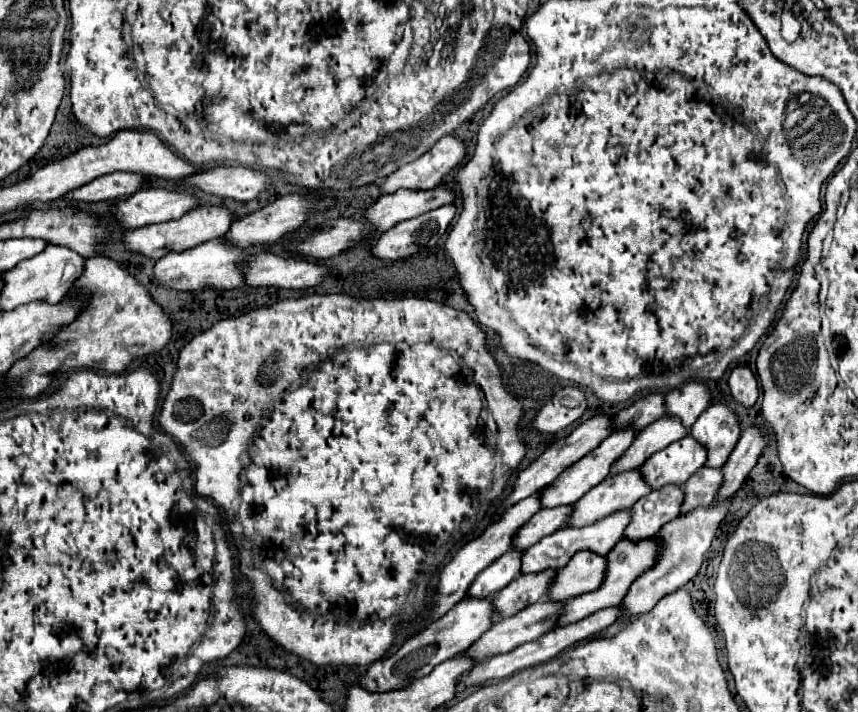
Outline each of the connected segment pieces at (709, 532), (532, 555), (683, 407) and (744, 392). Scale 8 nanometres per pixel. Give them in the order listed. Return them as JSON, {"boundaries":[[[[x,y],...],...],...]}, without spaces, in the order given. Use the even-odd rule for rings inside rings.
{"boundaries":[[[[727,500],[727,504],[723,504],[723,508],[697,508],[695,512],[691,512],[691,516],[679,516],[675,520],[671,520],[669,524],[665,524],[655,538],[661,542],[661,552],[655,560],[655,566],[649,568],[647,572],[643,572],[629,588],[627,596],[621,602],[623,608],[623,616],[641,616],[647,614],[661,598],[663,594],[669,594],[671,590],[677,590],[681,586],[685,586],[701,568],[705,552],[711,546],[711,540],[715,538],[715,532],[721,524],[721,520],[727,514],[731,500]]],[[[617,512],[615,516],[607,516],[607,520],[599,520],[599,524],[591,524],[587,528],[561,528],[561,530],[553,532],[551,536],[545,536],[539,544],[531,546],[527,552],[523,552],[521,574],[563,568],[581,550],[589,550],[593,554],[605,556],[609,552],[609,548],[613,548],[619,542],[619,538],[623,538],[623,524],[627,524],[627,512]]],[[[687,382],[665,396],[665,414],[679,418],[685,428],[699,418],[701,412],[707,410],[711,402],[711,394],[701,382]]],[[[737,366],[731,376],[729,376],[729,388],[733,398],[743,404],[745,408],[753,408],[759,396],[759,388],[757,388],[757,378],[753,376],[753,372],[747,366]]]]}

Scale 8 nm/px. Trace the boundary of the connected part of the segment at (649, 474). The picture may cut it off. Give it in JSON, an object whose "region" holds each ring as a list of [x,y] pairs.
{"region":[[[685,436],[653,454],[639,472],[651,490],[659,490],[667,484],[683,486],[703,466],[703,460],[707,460],[703,446],[691,440],[691,436]]]}

